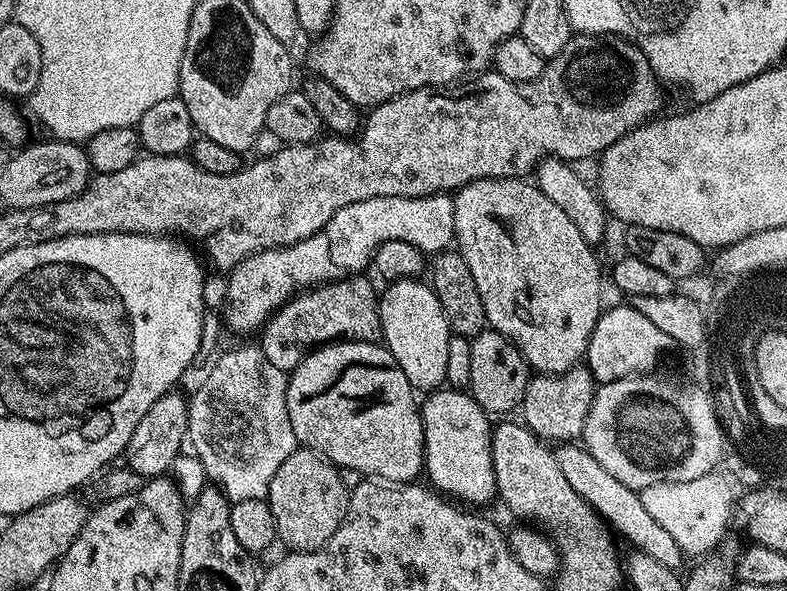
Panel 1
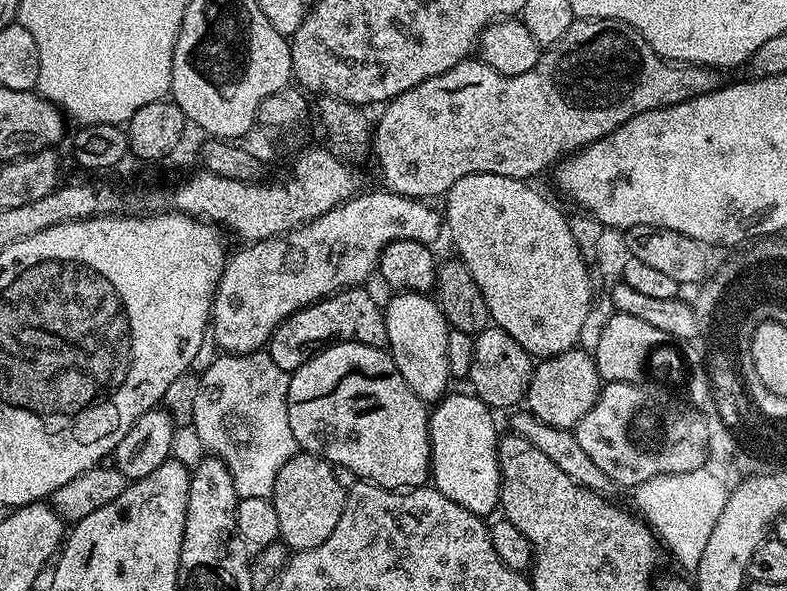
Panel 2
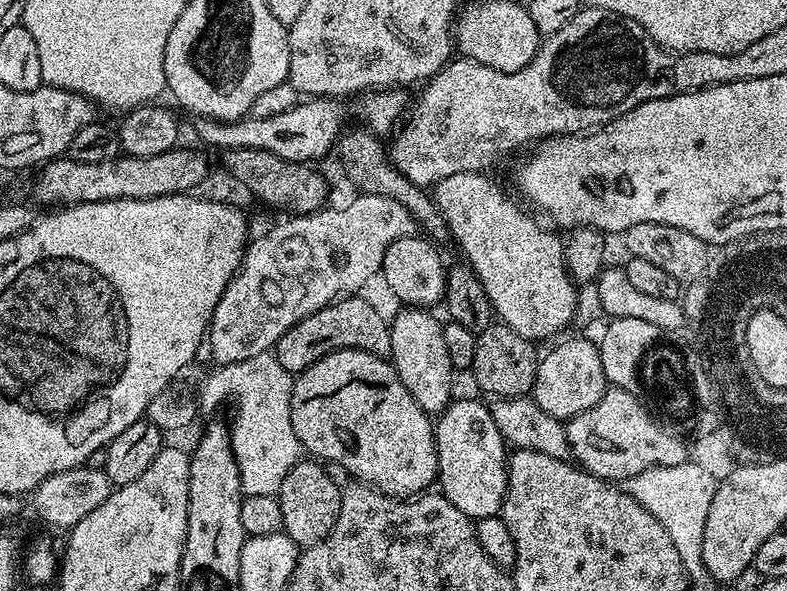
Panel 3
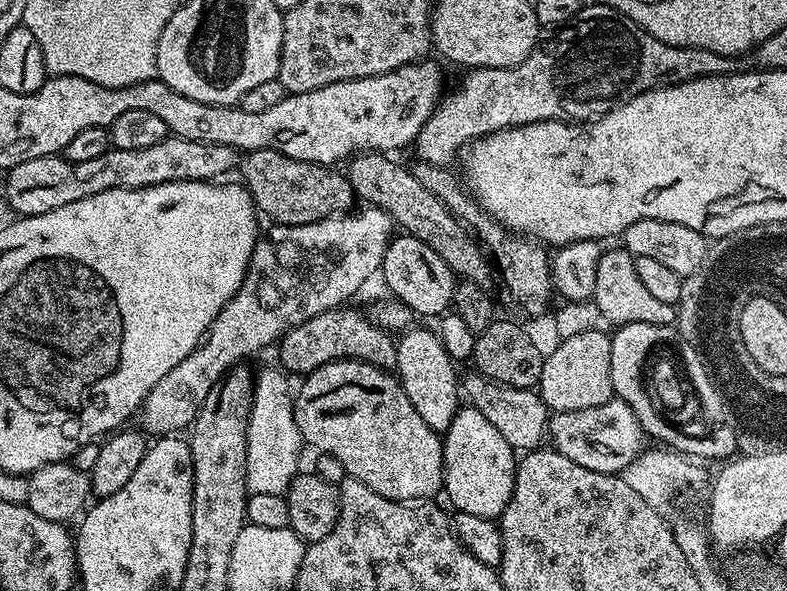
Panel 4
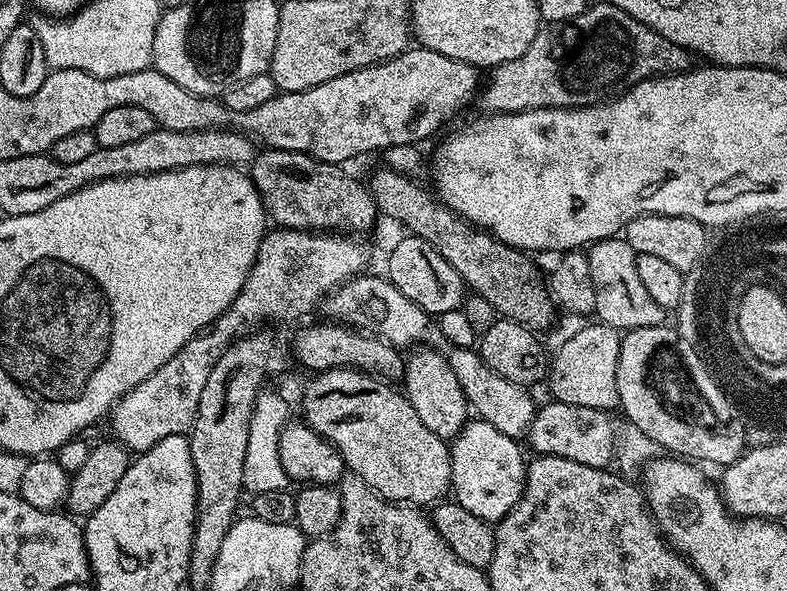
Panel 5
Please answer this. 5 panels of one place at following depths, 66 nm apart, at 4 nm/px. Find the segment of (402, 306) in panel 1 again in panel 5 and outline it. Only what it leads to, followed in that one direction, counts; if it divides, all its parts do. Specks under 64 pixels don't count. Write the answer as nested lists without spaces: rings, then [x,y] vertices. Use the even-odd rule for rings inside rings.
[[[427,346],[413,351],[407,357],[404,366],[402,391],[407,396],[410,406],[418,410],[422,426],[428,427],[445,442],[455,440],[470,419],[468,399],[466,394],[462,394],[462,386],[458,386],[458,377],[454,375],[454,370],[450,370],[450,362],[443,351]]]

